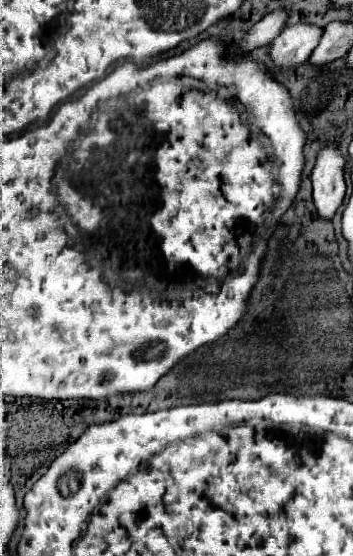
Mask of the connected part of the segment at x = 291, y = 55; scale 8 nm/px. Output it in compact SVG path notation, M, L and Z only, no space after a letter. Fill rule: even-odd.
M298 23L286 27L274 41L270 49L272 59L282 59L282 67L296 67L304 63L312 49L322 39L324 29L310 23Z

